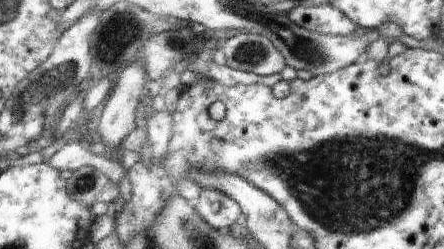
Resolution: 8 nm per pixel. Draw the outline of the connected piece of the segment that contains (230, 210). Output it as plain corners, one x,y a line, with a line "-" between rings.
202,188
193,206
199,217
215,231
229,230
235,222
243,221
239,204
229,196
211,188

